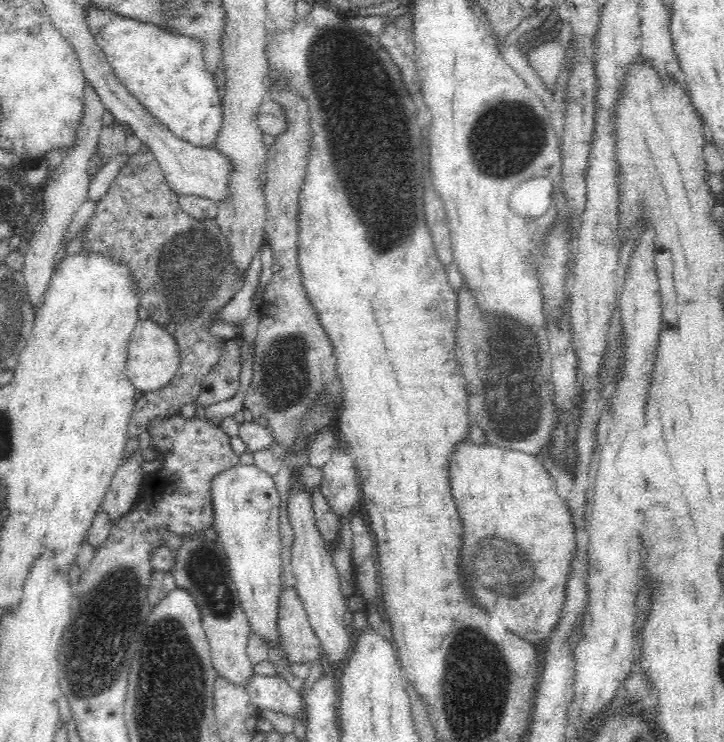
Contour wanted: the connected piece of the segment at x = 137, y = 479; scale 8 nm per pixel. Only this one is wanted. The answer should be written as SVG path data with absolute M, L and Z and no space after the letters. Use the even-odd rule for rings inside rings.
M147 430L142 431L138 438L139 449L132 456L124 459L122 466L116 469L109 491L101 504L102 511L106 513L106 517L113 523L130 510L130 506L134 504L142 482L144 473L141 466L144 462L142 448L150 447L152 441L150 441Z

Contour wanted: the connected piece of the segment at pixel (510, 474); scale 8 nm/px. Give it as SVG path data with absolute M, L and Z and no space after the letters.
M469 440L459 444L459 450L451 458L451 493L459 508L459 515L465 524L463 534L463 571L467 573L468 585L472 586L472 593L480 598L484 608L490 608L495 617L503 620L507 628L513 632L519 633L520 636L526 636L534 645L543 646L546 640L557 624L560 622L568 600L568 582L571 575L572 565L575 562L578 546L576 544L576 527L574 516L571 515L570 504L566 495L562 496L557 492L556 483L550 479L548 471L544 470L543 462L540 456L525 455L518 451L504 451L500 447L493 447L484 443L477 445Z

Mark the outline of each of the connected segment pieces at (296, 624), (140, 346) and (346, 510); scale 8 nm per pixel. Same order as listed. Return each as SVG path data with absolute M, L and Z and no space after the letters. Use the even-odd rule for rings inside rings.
M283 589L280 596L280 632L292 663L310 664L324 654L324 646L315 631L297 589Z
M138 320L131 332L128 345L125 373L130 378L135 390L142 393L152 392L168 385L176 376L180 366L180 351L175 336L159 322L152 320Z
M340 447L332 453L322 470L323 477L318 487L324 502L332 509L332 514L338 518L352 514L361 502L355 460L345 447Z

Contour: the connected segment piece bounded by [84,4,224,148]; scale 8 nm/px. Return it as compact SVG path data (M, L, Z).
M89 4L84 5L84 9L94 40L120 84L123 84L163 126L170 128L178 139L186 140L198 148L218 146L224 122L223 95L216 86L215 72L208 73L204 64L204 47L207 44L198 36L184 36L180 31L174 32L162 24L126 18Z

